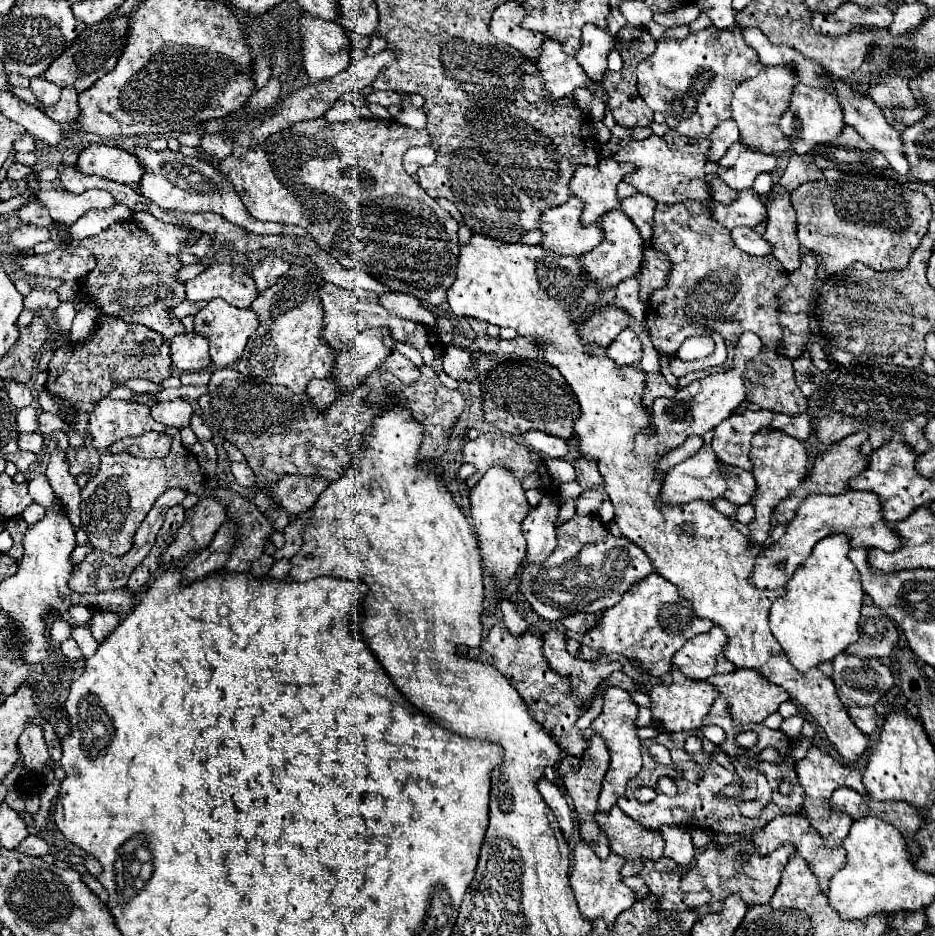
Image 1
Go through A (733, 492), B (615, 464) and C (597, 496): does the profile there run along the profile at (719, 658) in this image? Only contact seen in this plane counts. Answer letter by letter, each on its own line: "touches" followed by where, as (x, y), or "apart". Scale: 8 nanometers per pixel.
A: apart
B: touches (726, 646)
C: apart

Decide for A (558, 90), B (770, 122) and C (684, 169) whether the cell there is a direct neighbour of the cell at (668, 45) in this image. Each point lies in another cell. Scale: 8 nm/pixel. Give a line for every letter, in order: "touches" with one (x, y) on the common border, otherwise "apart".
A: apart
B: touches (738, 86)
C: touches (687, 135)

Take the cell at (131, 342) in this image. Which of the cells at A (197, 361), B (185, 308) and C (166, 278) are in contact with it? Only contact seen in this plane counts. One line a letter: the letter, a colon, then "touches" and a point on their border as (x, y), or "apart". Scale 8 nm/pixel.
A: touches (170, 353)
B: apart
C: touches (139, 324)

